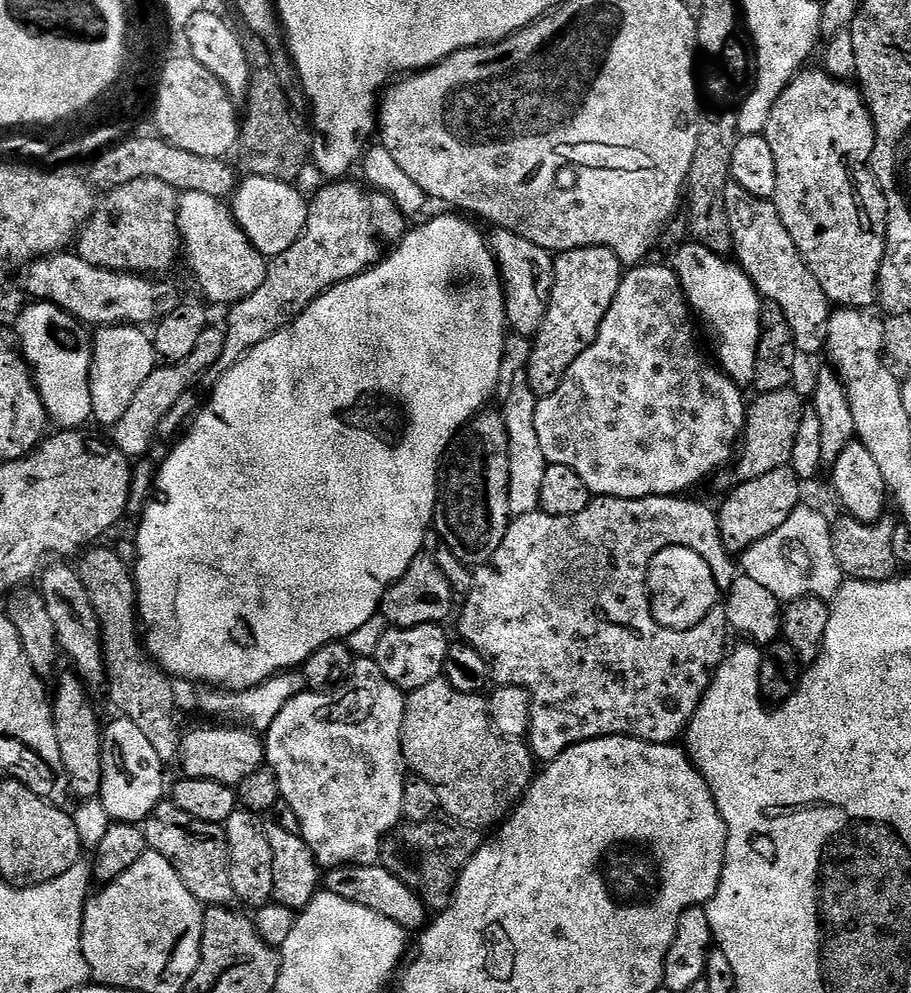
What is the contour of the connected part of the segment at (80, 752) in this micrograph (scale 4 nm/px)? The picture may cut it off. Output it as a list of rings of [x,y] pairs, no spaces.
[[[61,671],[58,676],[60,685],[51,693],[50,703],[54,718],[54,734],[58,734],[58,751],[62,754],[62,766],[66,766],[69,793],[77,801],[94,800],[100,795],[102,782],[102,720],[96,717],[90,690],[75,671]]]

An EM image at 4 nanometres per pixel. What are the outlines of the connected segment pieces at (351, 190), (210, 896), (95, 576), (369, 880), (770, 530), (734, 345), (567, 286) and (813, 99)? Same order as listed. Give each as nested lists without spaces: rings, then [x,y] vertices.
[[[344,178],[339,182],[325,183],[328,185],[316,197],[311,197],[303,233],[288,250],[271,257],[266,282],[262,282],[262,286],[258,286],[258,290],[254,290],[250,298],[233,304],[227,309],[228,324],[226,323],[224,333],[226,346],[222,346],[222,358],[218,358],[215,366],[217,373],[227,372],[253,346],[261,344],[266,338],[270,338],[275,332],[292,323],[296,317],[301,316],[323,292],[328,291],[335,284],[341,284],[343,280],[361,276],[384,259],[386,250],[400,243],[406,231],[406,225],[404,225],[406,217],[395,202],[384,192],[366,190],[363,183],[351,184],[350,181],[351,179]]]
[[[161,802],[142,827],[144,841],[149,849],[162,854],[162,858],[166,858],[166,862],[170,862],[174,870],[178,870],[178,878],[186,882],[186,890],[190,890],[190,894],[194,894],[200,904],[226,908],[237,903],[234,886],[230,886],[228,843],[221,825],[198,822],[198,818],[190,818],[190,814],[178,810],[178,806],[171,802]]]
[[[92,546],[79,557],[78,571],[86,586],[86,594],[90,594],[90,602],[94,602],[94,614],[100,623],[102,646],[104,647],[104,674],[106,677],[106,693],[112,699],[123,719],[134,722],[146,739],[154,746],[158,758],[162,758],[165,766],[172,766],[180,758],[180,737],[182,728],[176,725],[176,692],[172,689],[173,681],[167,672],[156,665],[142,639],[142,621],[136,607],[136,577],[133,569],[124,565],[124,560],[112,548]]]
[[[377,862],[374,864],[343,864],[341,868],[330,868],[323,873],[322,884],[330,894],[338,894],[338,898],[346,898],[346,902],[354,902],[358,906],[366,906],[366,910],[374,910],[374,914],[382,914],[382,918],[390,918],[390,922],[398,922],[398,926],[404,928],[405,933],[416,934],[429,923],[430,912],[425,908],[424,903],[390,870],[386,870],[383,864]]]
[[[791,467],[779,468],[770,474],[762,474],[762,478],[746,480],[735,486],[737,488],[725,498],[724,505],[718,508],[722,542],[733,554],[743,554],[760,539],[774,534],[802,504],[802,481],[792,473]]]
[[[687,242],[676,252],[670,261],[670,267],[676,273],[678,282],[684,291],[684,298],[689,309],[700,315],[699,323],[709,328],[716,335],[716,356],[720,371],[724,372],[741,386],[752,386],[756,383],[756,359],[758,358],[758,338],[760,337],[760,305],[762,297],[752,285],[752,279],[744,273],[743,268],[731,259],[711,252],[706,246],[695,242]]]
[[[609,248],[570,250],[559,253],[555,261],[554,286],[546,318],[531,341],[532,353],[526,365],[530,390],[534,390],[538,398],[554,394],[554,390],[562,386],[566,370],[570,370],[576,359],[586,354],[586,350],[598,338],[602,318],[606,318],[606,310],[610,310],[622,279],[620,260]]]
[[[816,67],[817,69],[811,68],[797,72],[796,77],[786,86],[786,90],[782,90],[782,94],[770,110],[770,118],[762,133],[766,142],[770,142],[770,150],[774,154],[774,166],[778,166],[778,186],[776,187],[774,203],[786,230],[790,230],[790,238],[794,238],[794,246],[798,246],[806,266],[810,266],[810,270],[814,274],[814,278],[818,278],[822,290],[826,290],[829,301],[836,306],[868,310],[878,300],[880,267],[884,261],[886,230],[888,229],[888,203],[884,197],[884,192],[878,186],[875,174],[872,173],[871,166],[872,151],[876,145],[876,131],[872,125],[872,116],[868,112],[868,105],[864,103],[863,95],[855,83],[836,80],[830,73],[821,70],[819,67]]]

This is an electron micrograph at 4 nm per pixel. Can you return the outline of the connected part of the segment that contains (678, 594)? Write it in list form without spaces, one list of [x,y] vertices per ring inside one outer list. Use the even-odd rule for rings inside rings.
[[[664,547],[651,559],[647,570],[647,588],[652,616],[666,629],[685,632],[709,619],[710,610],[719,605],[722,589],[717,585],[709,563],[689,547]]]

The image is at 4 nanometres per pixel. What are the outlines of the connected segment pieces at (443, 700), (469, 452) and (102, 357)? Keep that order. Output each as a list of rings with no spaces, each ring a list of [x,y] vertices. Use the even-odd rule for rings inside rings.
[[[446,679],[407,693],[400,737],[405,765],[438,790],[443,815],[473,830],[499,825],[532,785],[534,757],[527,743],[497,734],[488,719],[487,699],[454,690]]]
[[[481,410],[472,417],[467,425],[466,433],[460,434],[449,444],[438,473],[436,490],[436,515],[434,531],[443,540],[444,545],[454,550],[454,558],[469,566],[489,563],[492,555],[502,546],[502,538],[506,538],[506,530],[510,523],[508,511],[508,487],[510,486],[510,458],[508,457],[508,435],[506,422],[499,411]]]
[[[109,324],[101,327],[96,341],[90,344],[92,369],[88,375],[88,389],[92,399],[92,420],[95,423],[115,426],[118,418],[126,414],[134,394],[142,382],[158,367],[152,337],[143,327],[134,324]]]

